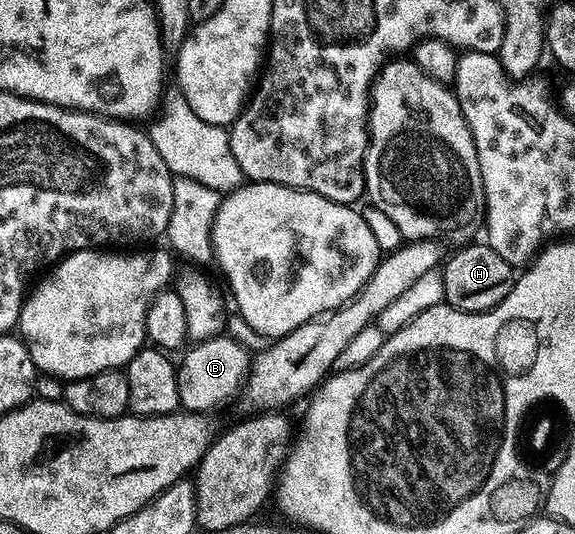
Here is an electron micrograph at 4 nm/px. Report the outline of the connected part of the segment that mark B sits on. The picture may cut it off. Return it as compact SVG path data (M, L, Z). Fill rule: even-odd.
M227 335L209 337L206 341L191 344L190 350L177 362L178 403L186 411L210 411L220 401L226 400L243 384L250 368L251 354L238 341Z

